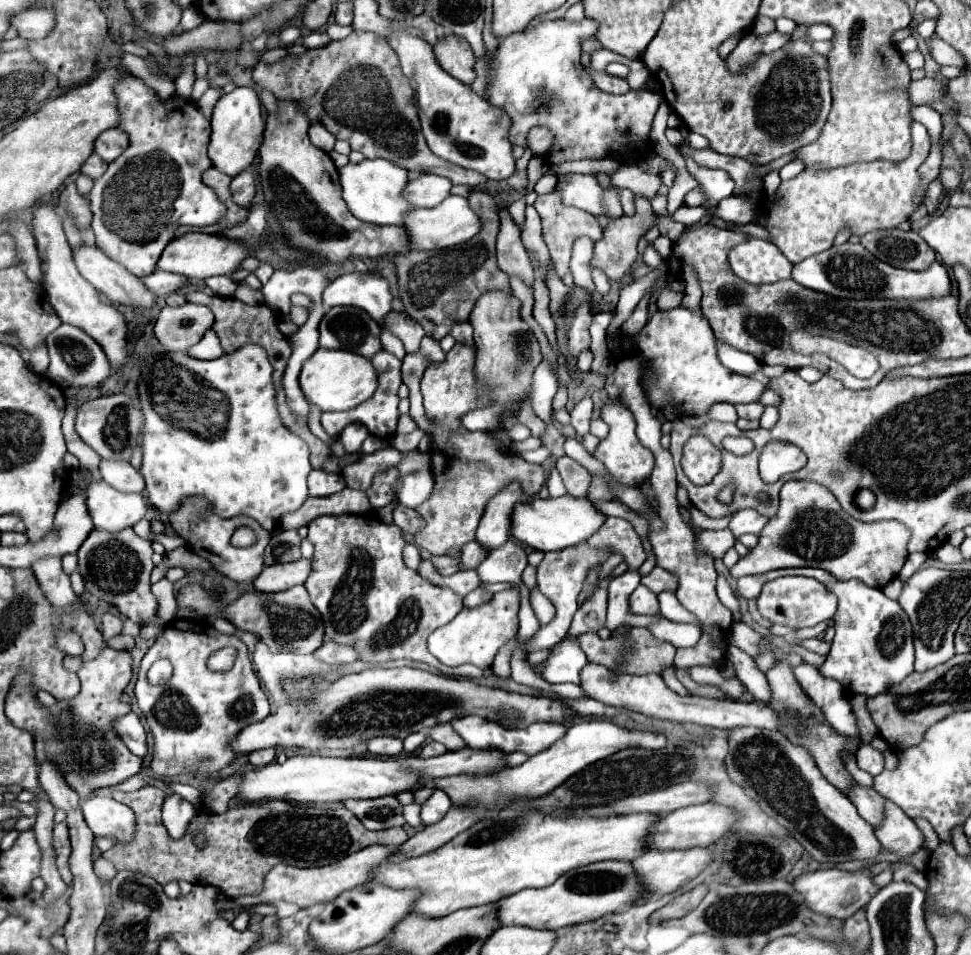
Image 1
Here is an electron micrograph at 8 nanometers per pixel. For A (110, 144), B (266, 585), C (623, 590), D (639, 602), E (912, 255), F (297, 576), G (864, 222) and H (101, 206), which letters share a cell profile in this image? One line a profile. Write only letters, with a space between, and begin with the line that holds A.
A
B F
C
D
E
G
H

